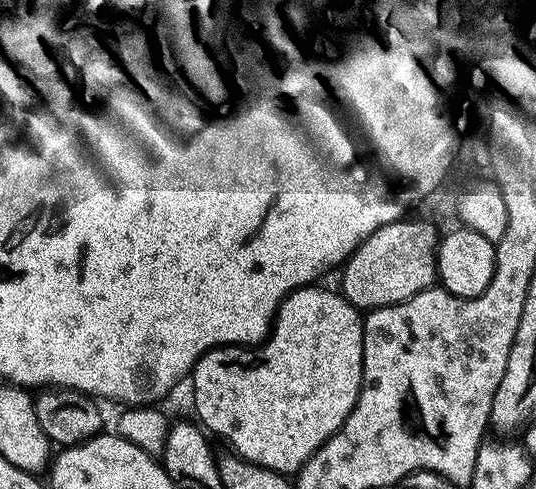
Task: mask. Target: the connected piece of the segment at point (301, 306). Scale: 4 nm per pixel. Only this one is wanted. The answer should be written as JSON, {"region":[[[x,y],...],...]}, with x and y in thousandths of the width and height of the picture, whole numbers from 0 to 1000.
{"region":[[[599,585],[549,589],[532,607],[509,648],[506,685],[485,708],[397,712],[377,724],[356,763],[360,834],[373,873],[399,894],[414,892],[461,947],[517,967],[560,965],[580,928],[636,877],[674,802],[681,673],[675,640],[634,595],[591,587]]]}

